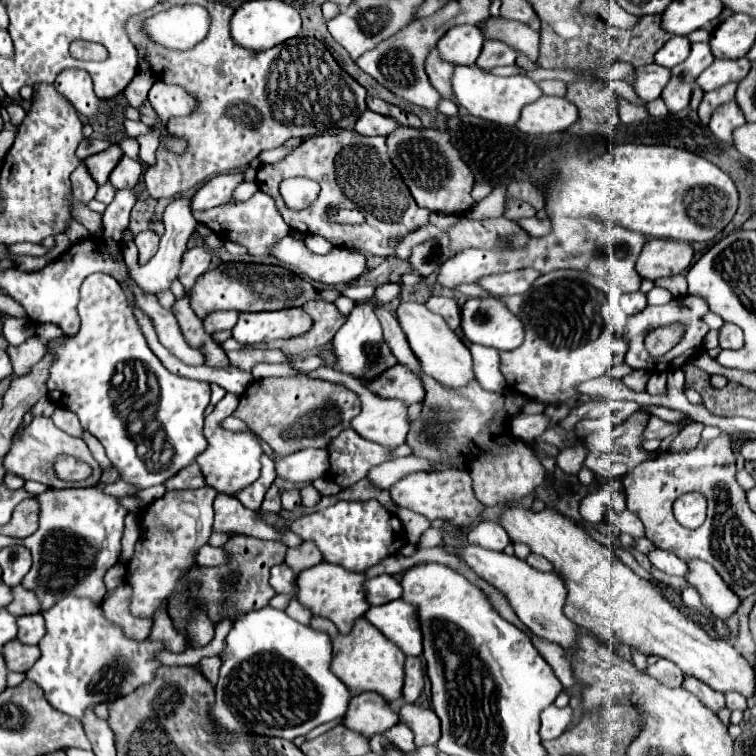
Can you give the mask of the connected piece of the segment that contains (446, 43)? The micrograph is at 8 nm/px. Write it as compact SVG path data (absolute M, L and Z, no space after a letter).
M454 26L438 42L440 56L450 64L474 64L484 46L480 26Z

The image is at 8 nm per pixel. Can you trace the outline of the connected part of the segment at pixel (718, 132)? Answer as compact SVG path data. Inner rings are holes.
M732 100L728 104L722 104L710 118L710 130L712 134L722 140L722 142L728 142L734 146L734 140L732 140L732 132L740 126L744 126L746 120L744 120L744 114L740 112L740 106Z

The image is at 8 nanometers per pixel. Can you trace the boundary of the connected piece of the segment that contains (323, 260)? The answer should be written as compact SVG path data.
M284 236L282 240L278 240L276 244L272 244L270 248L270 256L278 258L282 262L282 266L296 270L302 276L308 276L310 280L322 282L322 284L348 284L352 280L356 280L360 276L360 272L366 268L366 258L360 252L352 252L346 248L334 248L330 254L326 256L318 256L314 252L310 252L304 244L302 238L292 238L292 236Z

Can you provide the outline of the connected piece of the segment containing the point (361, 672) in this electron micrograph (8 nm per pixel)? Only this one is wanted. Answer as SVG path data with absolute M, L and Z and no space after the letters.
M314 616L310 622L312 628L326 632L332 638L334 646L334 658L332 658L332 672L348 686L352 696L362 694L366 690L380 692L388 702L396 702L402 698L402 684L404 684L404 652L384 638L382 632L378 632L366 618L360 618L350 634L340 634L338 628L328 622L326 618Z

